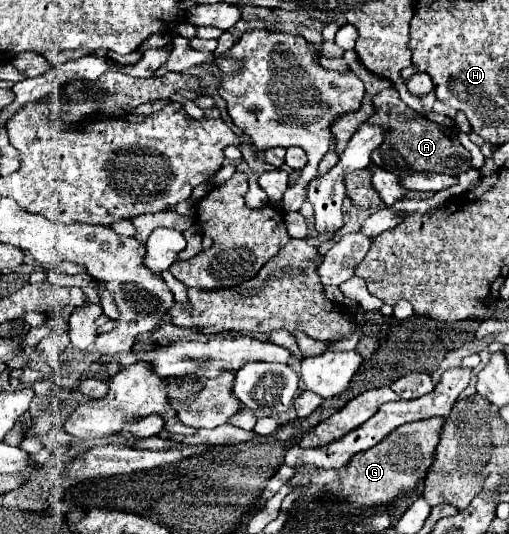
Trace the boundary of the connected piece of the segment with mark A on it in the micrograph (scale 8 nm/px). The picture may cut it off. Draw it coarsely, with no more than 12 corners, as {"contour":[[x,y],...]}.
{"contour":[[396,89],[372,97],[384,127],[378,167],[460,175],[470,153],[450,129],[410,109]]}

